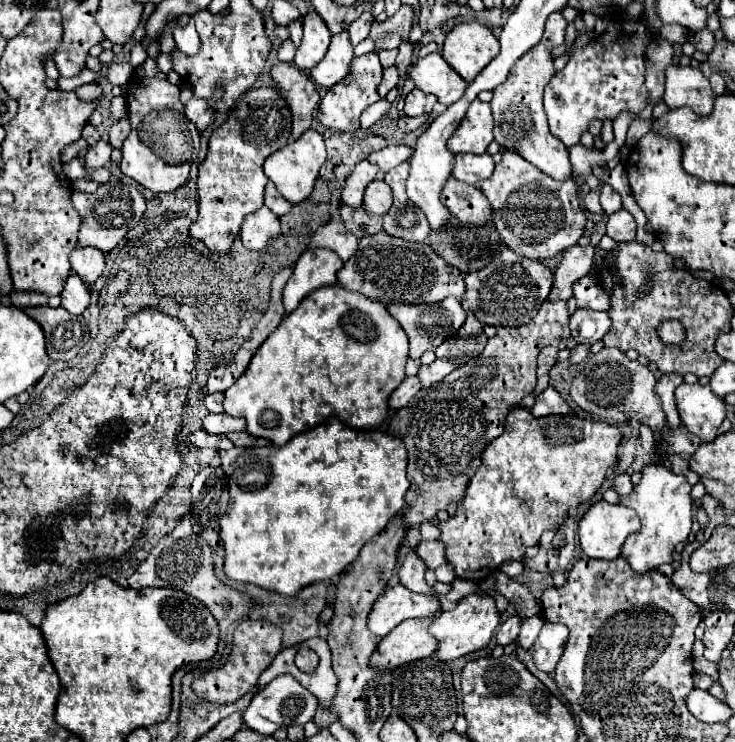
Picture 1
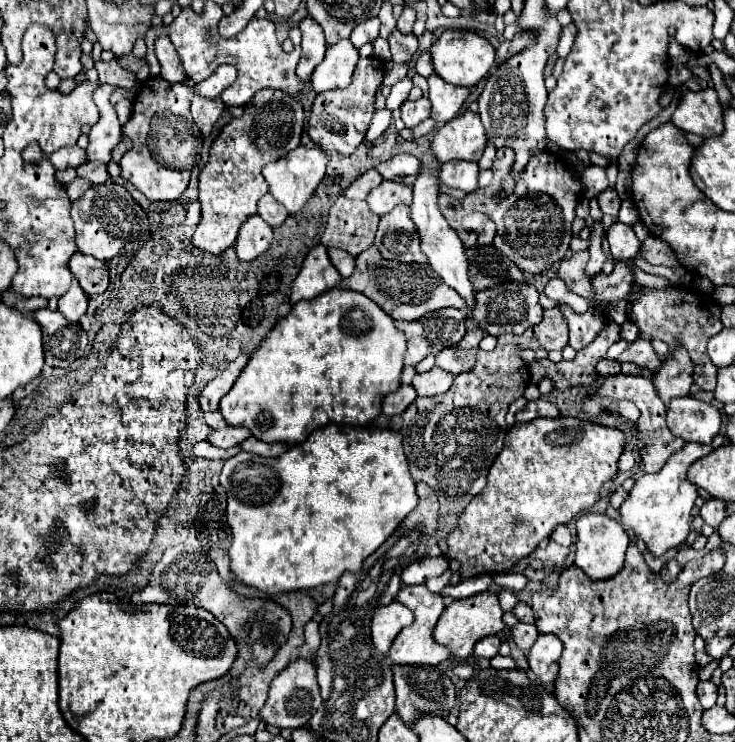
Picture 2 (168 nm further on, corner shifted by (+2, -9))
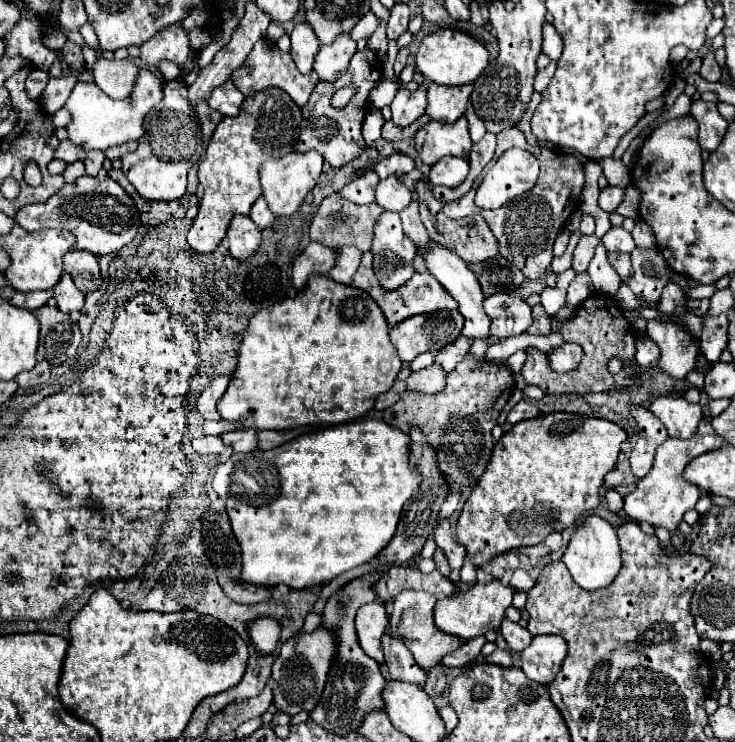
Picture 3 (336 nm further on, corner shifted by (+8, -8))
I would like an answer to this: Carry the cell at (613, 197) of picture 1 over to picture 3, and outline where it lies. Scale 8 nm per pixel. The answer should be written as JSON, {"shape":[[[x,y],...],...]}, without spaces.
{"shape":[[[607,186],[605,190],[601,190],[599,206],[605,212],[613,212],[623,202],[623,196],[625,196],[625,188],[621,188],[621,186]]]}

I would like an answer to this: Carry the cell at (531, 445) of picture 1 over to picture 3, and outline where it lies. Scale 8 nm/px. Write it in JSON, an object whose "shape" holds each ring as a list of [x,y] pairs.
{"shape":[[[567,412],[543,414],[509,428],[495,444],[491,460],[475,490],[467,498],[457,522],[457,538],[467,548],[465,564],[461,568],[461,584],[473,586],[477,582],[475,570],[497,554],[519,546],[539,544],[551,532],[571,528],[587,510],[597,508],[603,476],[615,468],[617,454],[625,440],[627,432],[615,422]]]}

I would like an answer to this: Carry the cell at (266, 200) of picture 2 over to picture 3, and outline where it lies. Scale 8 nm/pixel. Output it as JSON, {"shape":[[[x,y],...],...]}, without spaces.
{"shape":[[[263,196],[257,198],[257,202],[253,204],[249,216],[251,216],[251,220],[257,224],[257,228],[261,228],[261,230],[267,228],[267,226],[275,220],[275,216],[273,216],[273,212],[269,210],[269,206],[267,206],[267,202],[265,202]]]}

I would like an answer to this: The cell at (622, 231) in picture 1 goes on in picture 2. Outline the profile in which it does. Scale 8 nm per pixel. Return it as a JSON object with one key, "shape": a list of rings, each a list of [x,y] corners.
{"shape":[[[615,221],[607,229],[607,241],[611,247],[611,253],[617,261],[621,259],[633,259],[641,247],[639,239],[635,237],[635,231],[631,225],[625,225],[621,221]]]}

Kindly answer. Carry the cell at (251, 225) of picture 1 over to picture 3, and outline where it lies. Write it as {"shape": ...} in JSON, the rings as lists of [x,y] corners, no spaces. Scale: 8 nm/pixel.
{"shape":[[[235,214],[229,222],[227,230],[227,248],[233,258],[245,260],[251,256],[261,244],[261,230],[253,224],[249,216]]]}

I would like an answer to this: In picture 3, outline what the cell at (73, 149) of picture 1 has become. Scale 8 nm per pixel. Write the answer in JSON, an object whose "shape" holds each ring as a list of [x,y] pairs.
{"shape":[[[61,140],[59,148],[55,150],[55,158],[61,158],[61,160],[65,160],[65,162],[83,160],[83,158],[85,158],[85,150],[79,148],[77,144],[71,144],[69,140]]]}

